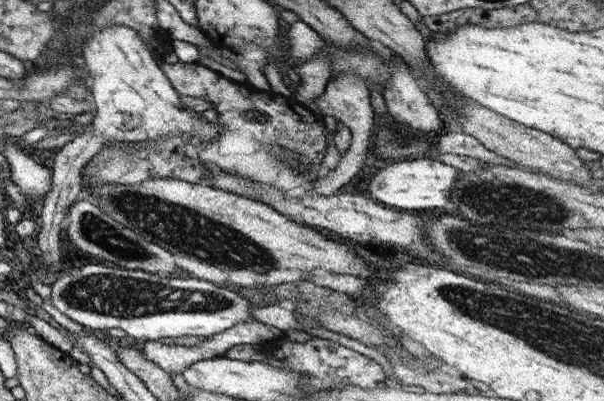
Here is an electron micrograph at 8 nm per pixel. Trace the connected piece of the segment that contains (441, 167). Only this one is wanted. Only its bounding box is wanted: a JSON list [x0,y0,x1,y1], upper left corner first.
[367,159,458,209]

